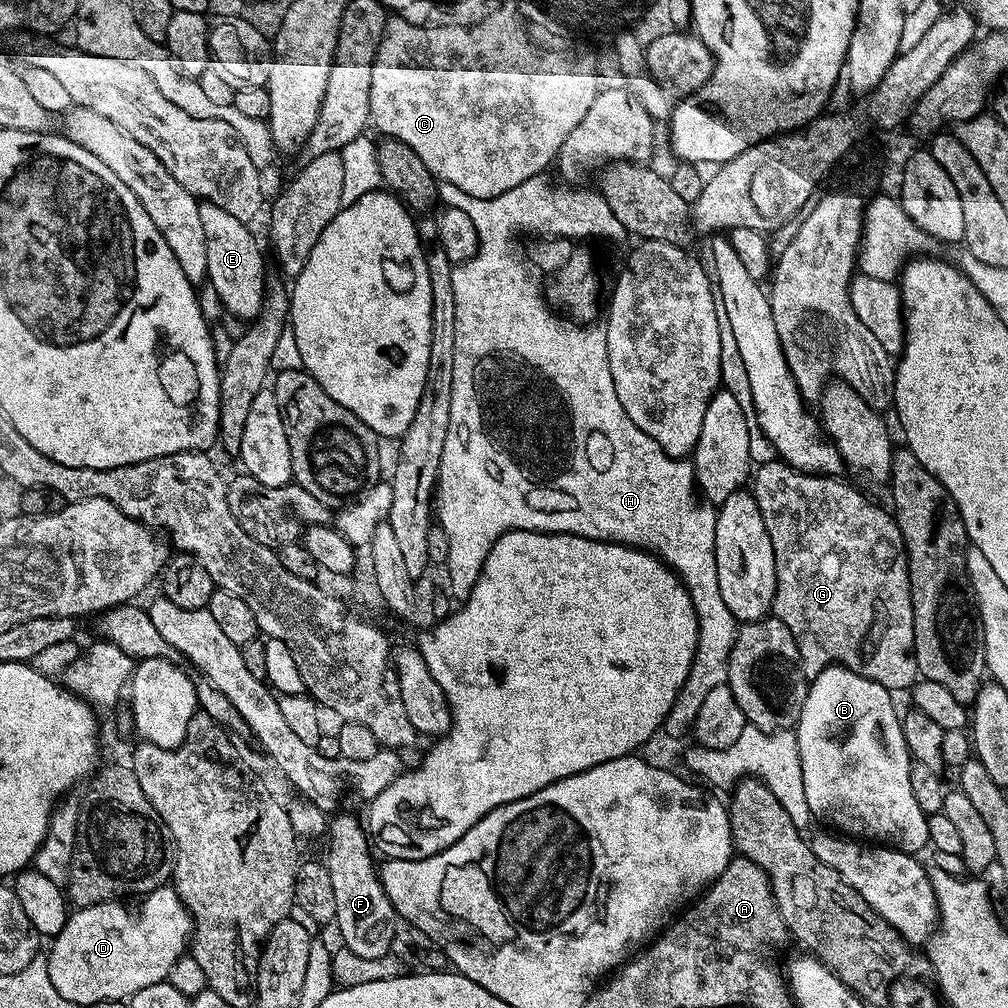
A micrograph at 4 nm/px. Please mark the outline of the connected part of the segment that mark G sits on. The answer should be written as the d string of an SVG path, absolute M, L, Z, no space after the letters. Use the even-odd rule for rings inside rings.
M777 458L759 465L750 480L750 491L756 497L758 510L764 519L766 534L770 534L770 546L774 550L774 566L776 567L776 593L772 603L775 619L780 620L790 630L794 642L798 646L800 665L804 667L804 675L811 678L817 676L823 668L843 666L858 674L870 677L884 688L911 689L918 679L916 671L916 655L914 654L914 610L910 594L910 578L908 577L908 555L904 552L904 539L901 538L893 513L887 507L879 508L871 504L858 489L855 483L847 484L844 480L836 480L832 474L817 474L815 472L800 472L791 468L783 460Z

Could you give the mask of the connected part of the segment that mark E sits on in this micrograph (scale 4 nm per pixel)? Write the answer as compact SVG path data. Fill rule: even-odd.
M201 203L202 230L206 234L206 262L208 263L207 283L212 283L214 291L220 295L224 308L241 316L245 322L251 321L260 313L263 306L266 273L264 274L264 256L252 237L245 221L226 214L222 206Z

